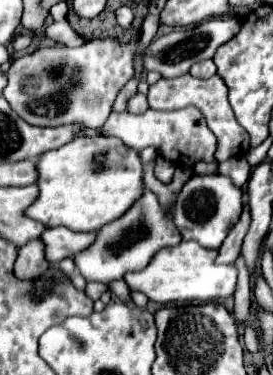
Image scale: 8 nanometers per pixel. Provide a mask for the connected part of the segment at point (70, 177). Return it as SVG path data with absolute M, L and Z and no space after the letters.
M75 137L71 143L47 151L37 161L39 197L25 217L45 227L67 227L71 231L97 231L121 217L143 191L143 165L139 153L117 137Z

